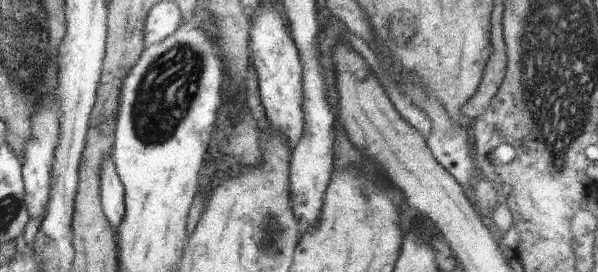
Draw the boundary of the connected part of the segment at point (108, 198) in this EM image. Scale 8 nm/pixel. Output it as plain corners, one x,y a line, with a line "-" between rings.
110,156
103,159
100,166
101,206
108,223
117,230
125,212
124,186
120,181
115,163

